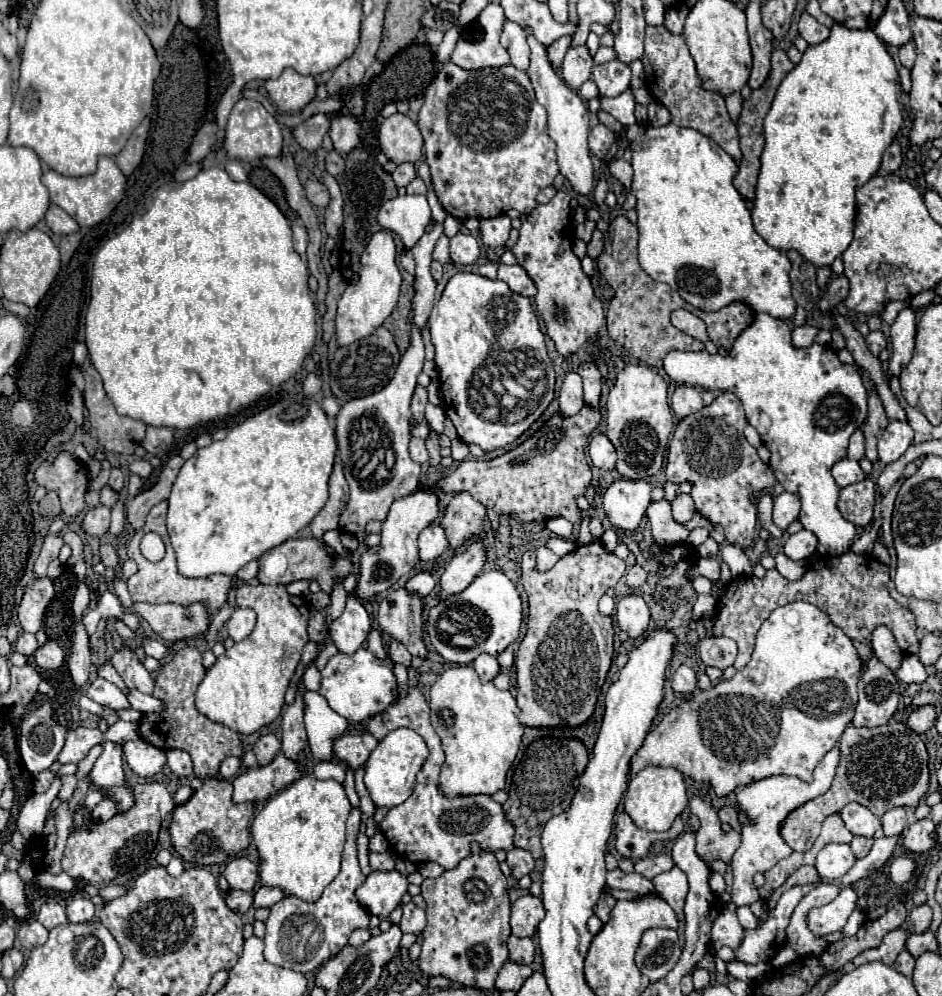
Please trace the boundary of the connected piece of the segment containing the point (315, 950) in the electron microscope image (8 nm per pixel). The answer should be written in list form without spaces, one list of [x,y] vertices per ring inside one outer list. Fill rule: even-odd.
[[[354,809],[346,823],[346,845],[344,845],[340,873],[338,877],[324,889],[322,897],[314,903],[302,901],[298,897],[284,897],[270,909],[270,917],[266,921],[266,949],[264,957],[272,965],[288,967],[298,973],[316,971],[324,961],[334,957],[346,943],[354,929],[368,927],[368,913],[354,897],[354,891],[366,879],[358,867],[356,833],[360,825],[360,809]]]

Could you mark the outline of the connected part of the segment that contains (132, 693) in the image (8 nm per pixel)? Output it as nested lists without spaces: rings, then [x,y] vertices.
[[[128,689],[126,699],[130,701],[130,707],[132,709],[142,711],[142,713],[154,713],[154,711],[160,711],[162,709],[162,701],[154,699],[152,695],[144,695],[138,689]]]

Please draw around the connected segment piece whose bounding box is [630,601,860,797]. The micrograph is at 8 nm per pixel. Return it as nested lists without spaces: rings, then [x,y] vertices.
[[[806,601],[778,607],[760,627],[750,663],[732,679],[720,681],[710,691],[694,695],[664,715],[632,757],[630,771],[638,773],[648,765],[674,767],[694,781],[708,781],[718,797],[772,775],[792,775],[810,783],[814,767],[836,747],[842,731],[852,721],[858,679],[860,657],[852,639],[822,609]]]

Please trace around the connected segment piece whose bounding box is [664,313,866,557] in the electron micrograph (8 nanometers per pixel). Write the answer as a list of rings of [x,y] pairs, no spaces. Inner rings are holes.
[[[756,313],[752,325],[748,325],[748,327],[738,335],[738,339],[734,341],[734,345],[732,345],[732,349],[730,349],[730,353],[728,353],[726,357],[720,355],[720,353],[710,355],[708,351],[670,351],[670,353],[664,357],[664,365],[666,365],[666,375],[668,375],[672,381],[676,381],[676,383],[684,383],[684,385],[700,385],[700,387],[710,389],[710,391],[714,391],[714,389],[730,391],[730,393],[734,393],[734,395],[742,401],[748,423],[760,433],[760,439],[762,439],[764,447],[768,447],[768,451],[772,453],[768,465],[772,467],[772,471],[774,471],[778,483],[784,487],[784,491],[788,491],[788,493],[796,493],[796,495],[800,497],[800,501],[802,501],[802,509],[800,509],[800,517],[798,517],[798,519],[800,519],[800,523],[802,523],[804,529],[812,531],[812,533],[818,537],[818,553],[824,555],[824,557],[834,557],[834,555],[842,555],[842,553],[846,553],[846,551],[850,549],[850,545],[854,543],[856,527],[854,527],[854,523],[846,521],[846,519],[840,515],[838,507],[836,507],[840,487],[838,487],[838,483],[836,483],[834,477],[832,477],[832,465],[846,457],[846,447],[848,447],[848,439],[850,439],[850,435],[852,435],[856,429],[860,429],[862,423],[864,423],[864,419],[866,419],[866,389],[864,389],[862,377],[860,377],[860,373],[858,373],[858,367],[856,367],[856,365],[846,365],[846,363],[842,363],[842,361],[838,359],[836,351],[834,351],[832,347],[828,347],[828,345],[812,343],[812,345],[806,347],[806,349],[796,349],[796,347],[790,343],[790,325],[788,325],[786,321],[782,321],[782,319],[770,317],[768,313]]]

